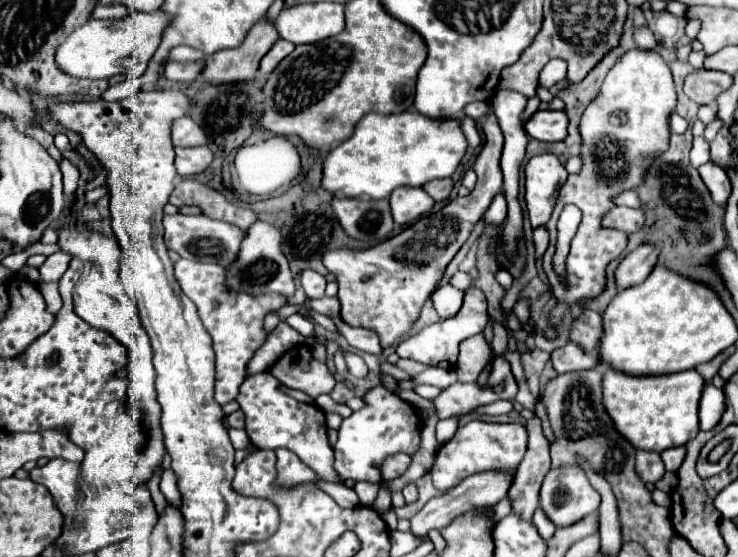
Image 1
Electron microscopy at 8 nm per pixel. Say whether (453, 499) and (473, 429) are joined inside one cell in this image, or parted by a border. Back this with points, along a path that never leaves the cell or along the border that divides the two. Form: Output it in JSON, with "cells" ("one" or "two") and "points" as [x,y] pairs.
{"cells":"two","points":[[443,493],[456,488],[466,478],[474,474],[497,471],[497,473],[513,475]]}

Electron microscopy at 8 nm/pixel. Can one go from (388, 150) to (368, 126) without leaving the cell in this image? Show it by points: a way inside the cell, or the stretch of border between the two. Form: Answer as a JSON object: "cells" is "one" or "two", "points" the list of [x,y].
{"cells":"one","points":[[379,136]]}

